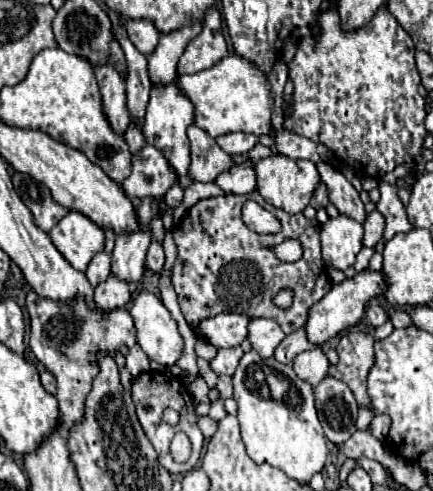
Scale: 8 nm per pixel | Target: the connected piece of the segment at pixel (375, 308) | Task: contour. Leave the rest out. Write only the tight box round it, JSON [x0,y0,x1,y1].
[366,300,388,328]

